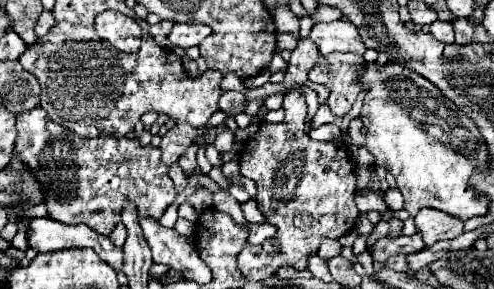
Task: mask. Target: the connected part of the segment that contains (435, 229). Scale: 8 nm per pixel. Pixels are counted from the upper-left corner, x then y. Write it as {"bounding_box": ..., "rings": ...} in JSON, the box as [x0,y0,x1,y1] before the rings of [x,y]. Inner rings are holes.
{"bounding_box":[413,209,463,245],"rings":[[[421,209],[413,219],[427,245],[433,245],[441,239],[455,239],[463,233],[463,221],[437,209]]]}

